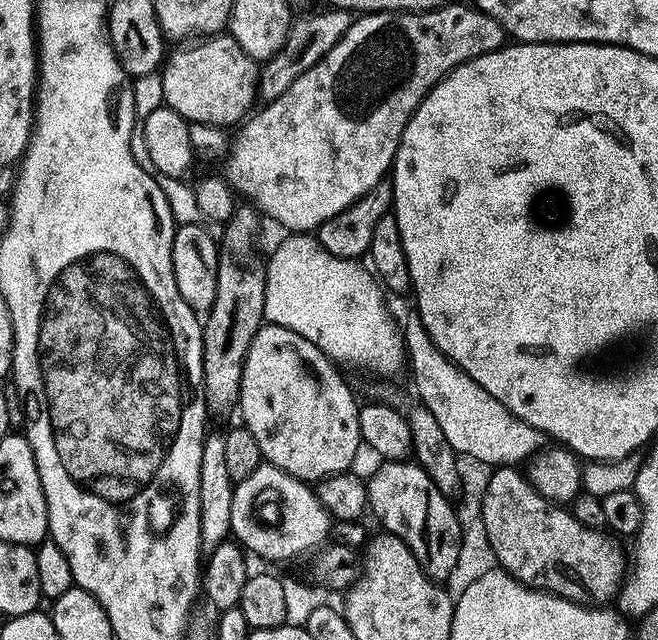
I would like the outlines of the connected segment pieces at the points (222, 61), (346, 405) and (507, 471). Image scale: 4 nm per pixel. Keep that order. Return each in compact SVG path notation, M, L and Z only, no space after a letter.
M217 34L185 48L188 49L177 56L169 55L163 65L164 104L192 124L213 124L223 129L228 124L239 125L253 111L252 103L258 100L257 61L241 50L231 34Z
M265 323L250 342L248 357L242 370L238 414L243 427L249 430L258 444L263 459L276 468L305 482L318 482L325 476L347 471L359 450L360 406L343 380L341 369L306 338L277 324Z
M512 466L497 467L481 502L481 516L485 520L486 534L489 535L497 565L529 588L551 592L553 596L561 596L575 604L595 602L600 606L611 605L626 579L626 560L624 564L621 541L599 528L585 528L582 522L572 517L567 507L553 504L545 496L537 494L523 471L515 471L518 470Z

